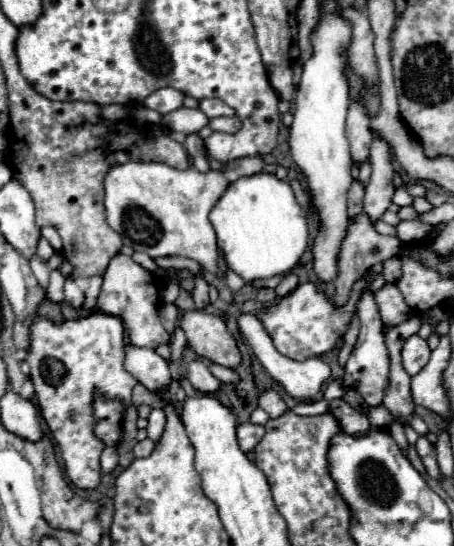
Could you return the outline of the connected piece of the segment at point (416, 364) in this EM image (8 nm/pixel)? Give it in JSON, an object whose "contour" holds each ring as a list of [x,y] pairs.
{"contour":[[[412,335],[404,341],[402,367],[406,373],[416,375],[428,363],[428,359],[430,359],[430,349],[424,339],[420,339],[418,335]]]}

